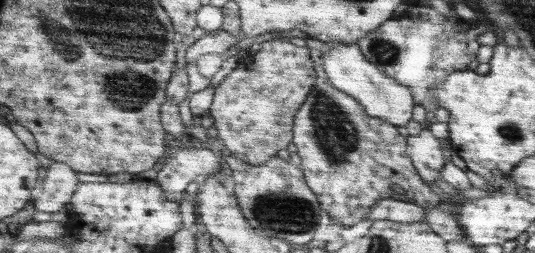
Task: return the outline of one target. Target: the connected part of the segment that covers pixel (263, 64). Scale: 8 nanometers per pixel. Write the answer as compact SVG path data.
M284 38L265 41L255 55L240 57L238 66L215 89L208 113L214 117L213 125L218 130L219 141L231 151L232 156L259 166L274 158L280 149L287 149L292 143L292 121L316 81L308 50Z

